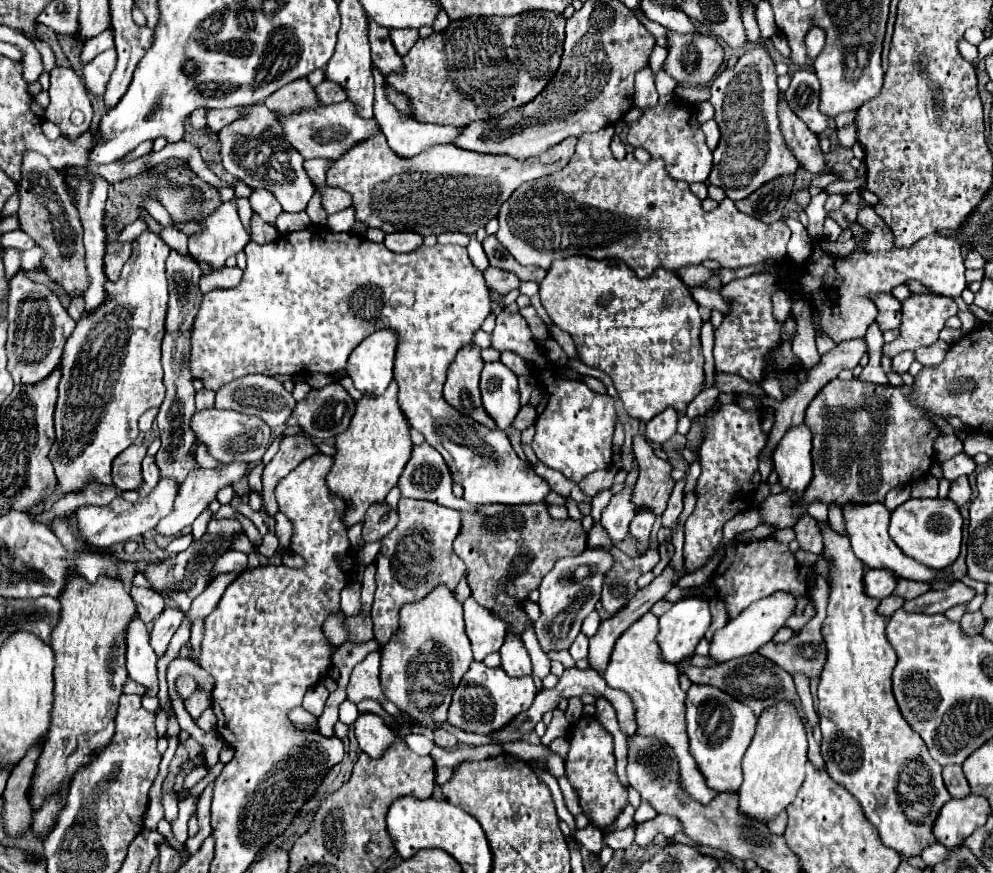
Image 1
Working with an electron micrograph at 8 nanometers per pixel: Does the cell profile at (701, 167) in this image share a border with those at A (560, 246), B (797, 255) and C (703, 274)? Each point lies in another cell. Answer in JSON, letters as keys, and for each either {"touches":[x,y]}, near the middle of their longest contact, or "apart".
{"A":{"touches":[667,171]},"B":"apart","C":"apart"}

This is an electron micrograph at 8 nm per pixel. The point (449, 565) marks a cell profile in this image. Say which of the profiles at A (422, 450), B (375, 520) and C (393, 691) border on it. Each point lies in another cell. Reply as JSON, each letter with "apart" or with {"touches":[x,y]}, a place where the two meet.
{"A":{"touches":[431,501]},"B":{"touches":[393,528]},"C":{"touches":[413,602]}}

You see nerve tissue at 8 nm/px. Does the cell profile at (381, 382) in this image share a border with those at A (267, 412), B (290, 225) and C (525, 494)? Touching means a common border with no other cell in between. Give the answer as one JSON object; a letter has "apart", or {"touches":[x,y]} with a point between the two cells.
{"A":"apart","B":"apart","C":{"touches":[367,337]}}

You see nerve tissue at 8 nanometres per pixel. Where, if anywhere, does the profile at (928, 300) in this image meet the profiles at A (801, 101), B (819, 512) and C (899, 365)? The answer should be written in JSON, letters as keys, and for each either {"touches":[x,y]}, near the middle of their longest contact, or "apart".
{"A":"apart","B":"apart","C":{"touches":[901,352]}}

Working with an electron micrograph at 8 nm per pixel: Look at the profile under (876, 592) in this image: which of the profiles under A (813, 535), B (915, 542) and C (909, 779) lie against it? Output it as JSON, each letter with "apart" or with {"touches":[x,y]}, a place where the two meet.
{"A":"apart","B":"apart","C":{"touches":[863,588]}}

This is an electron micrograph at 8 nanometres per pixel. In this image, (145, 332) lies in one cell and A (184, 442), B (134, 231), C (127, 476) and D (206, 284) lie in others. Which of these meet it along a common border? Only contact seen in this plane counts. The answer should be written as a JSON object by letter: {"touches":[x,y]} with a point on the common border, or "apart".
{"A":{"touches":[164,328]},"B":{"touches":[139,234]},"C":{"touches":[113,460]},"D":"apart"}

